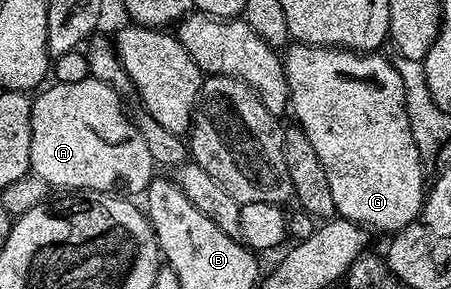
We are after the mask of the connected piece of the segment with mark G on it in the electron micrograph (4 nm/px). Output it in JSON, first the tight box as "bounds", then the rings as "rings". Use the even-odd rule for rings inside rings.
{"bounds":[282,42,426,233],"rings":[[[293,42],[283,52],[282,58],[284,72],[288,74],[288,101],[291,114],[296,114],[295,122],[304,130],[306,137],[310,137],[310,145],[314,145],[314,149],[318,152],[318,161],[322,161],[322,169],[326,169],[326,181],[330,185],[330,193],[334,196],[336,215],[339,218],[348,219],[352,223],[359,223],[361,227],[371,229],[373,232],[376,230],[397,233],[420,216],[426,196],[426,183],[424,185],[426,168],[415,147],[415,139],[411,135],[410,121],[407,119],[406,105],[404,104],[402,79],[398,75],[398,69],[395,68],[393,60],[388,57],[383,59],[382,56],[383,54],[380,53],[346,51],[343,47],[311,47],[309,43]]]}

